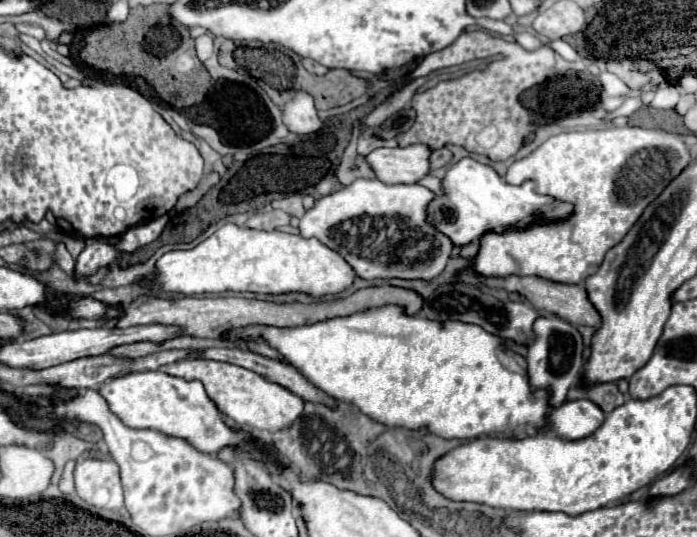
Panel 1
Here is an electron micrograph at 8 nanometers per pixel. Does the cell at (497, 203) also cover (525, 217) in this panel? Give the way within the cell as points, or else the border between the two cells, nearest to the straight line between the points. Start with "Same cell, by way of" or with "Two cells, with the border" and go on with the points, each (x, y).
Same cell, by way of (507, 215)

